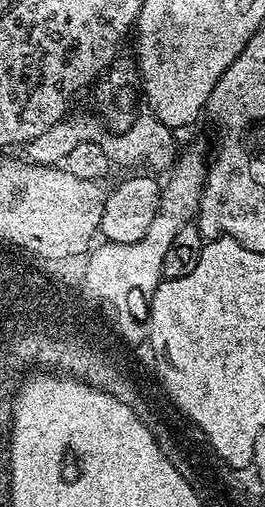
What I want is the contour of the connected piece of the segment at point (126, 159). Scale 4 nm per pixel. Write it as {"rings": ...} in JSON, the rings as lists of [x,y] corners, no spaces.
{"rings":[[[144,115],[136,116],[132,120],[128,129],[122,131],[106,131],[105,125],[98,116],[95,117],[75,117],[68,116],[66,119],[58,121],[49,131],[42,135],[37,135],[37,139],[29,139],[21,146],[21,153],[24,158],[38,165],[54,165],[66,162],[69,151],[77,147],[77,143],[86,141],[98,141],[99,146],[109,155],[109,159],[116,166],[119,165],[144,165],[144,170],[155,171],[151,169],[170,170],[175,163],[177,148],[175,149],[176,134],[169,127],[165,127],[156,117]]]}

